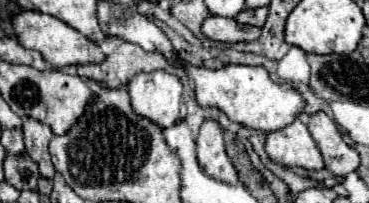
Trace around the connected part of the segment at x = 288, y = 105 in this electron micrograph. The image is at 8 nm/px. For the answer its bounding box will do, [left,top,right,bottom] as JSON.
[187,64,305,130]

